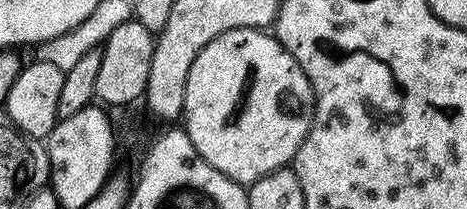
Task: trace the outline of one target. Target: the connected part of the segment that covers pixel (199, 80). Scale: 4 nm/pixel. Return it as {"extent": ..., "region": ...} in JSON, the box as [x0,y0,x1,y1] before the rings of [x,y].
{"extent":[181,29,307,182],"region":[[[230,29],[212,39],[188,71],[181,115],[186,121],[184,136],[216,171],[249,182],[250,173],[263,172],[266,149],[273,145],[287,145],[290,151],[298,148],[303,128],[298,92],[307,85],[302,68],[273,32]]]}

